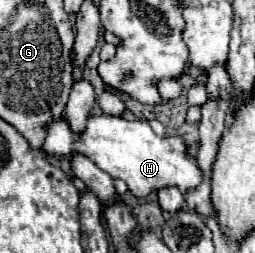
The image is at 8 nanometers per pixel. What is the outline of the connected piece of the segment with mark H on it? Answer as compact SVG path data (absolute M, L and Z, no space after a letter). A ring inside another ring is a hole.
M89 115L85 131L75 133L67 119L61 117L47 125L47 137L41 151L49 157L65 161L71 161L73 155L85 155L113 179L123 179L135 197L145 197L151 191L169 185L177 185L185 193L203 181L203 173L195 157L187 155L187 145L183 139L173 135L159 137L147 121L127 121L123 117L111 115Z

